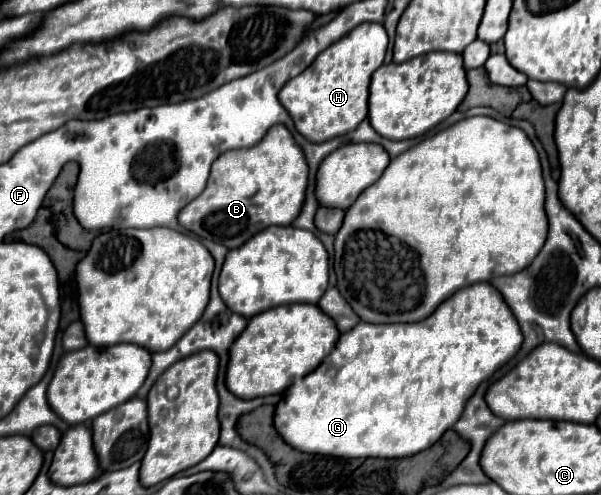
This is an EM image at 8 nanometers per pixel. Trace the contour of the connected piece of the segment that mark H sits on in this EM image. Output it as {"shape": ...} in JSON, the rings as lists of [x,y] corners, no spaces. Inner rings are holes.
{"shape":[[[361,24],[339,42],[331,44],[303,74],[291,78],[279,92],[279,102],[295,122],[295,128],[309,142],[325,142],[353,132],[367,118],[371,74],[383,64],[387,32],[379,24]]]}

